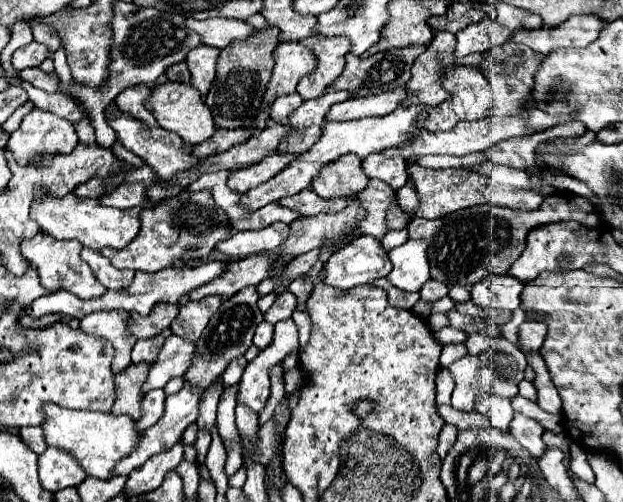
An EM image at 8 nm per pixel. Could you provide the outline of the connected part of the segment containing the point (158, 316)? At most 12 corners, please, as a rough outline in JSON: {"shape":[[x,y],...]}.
{"shape":[[156,303],[150,315],[132,313],[130,331],[150,339],[170,327],[178,303]]}

